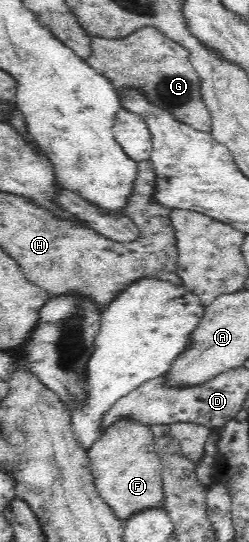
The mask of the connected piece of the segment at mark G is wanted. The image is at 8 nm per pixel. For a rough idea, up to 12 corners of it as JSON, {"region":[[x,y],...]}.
{"region":[[153,26],[91,37],[86,62],[118,98],[211,132],[187,48]]}

